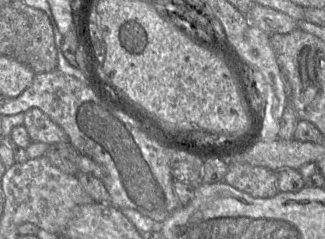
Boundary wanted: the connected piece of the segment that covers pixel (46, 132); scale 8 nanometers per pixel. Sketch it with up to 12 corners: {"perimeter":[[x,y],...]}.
{"perimeter":[[38,108],[24,113],[31,142],[69,142],[65,131]]}

